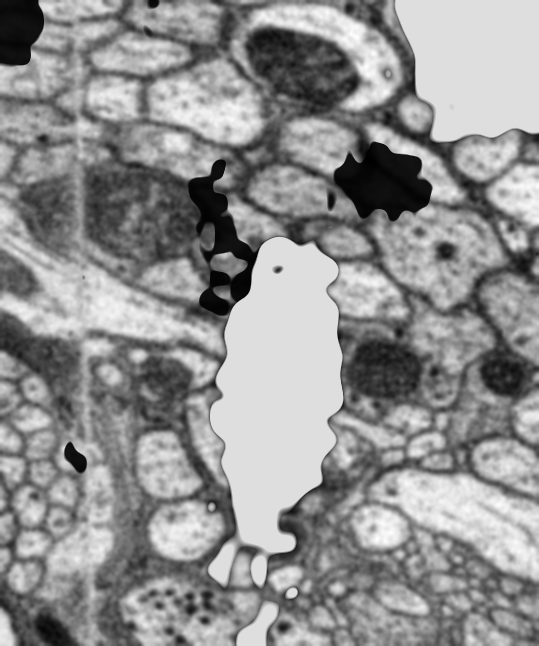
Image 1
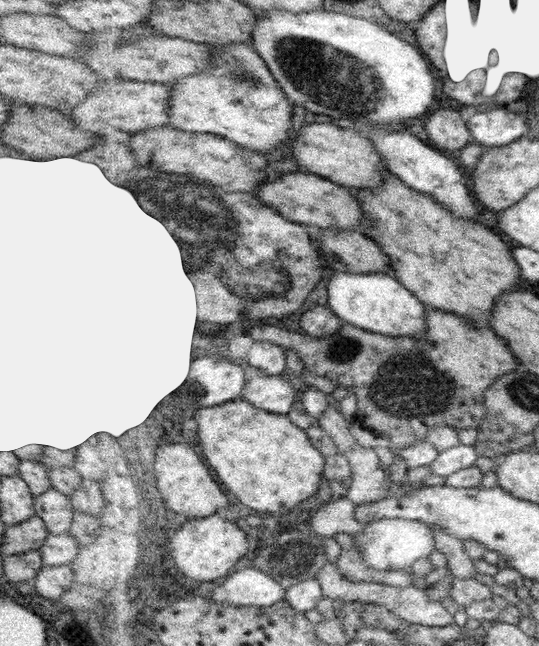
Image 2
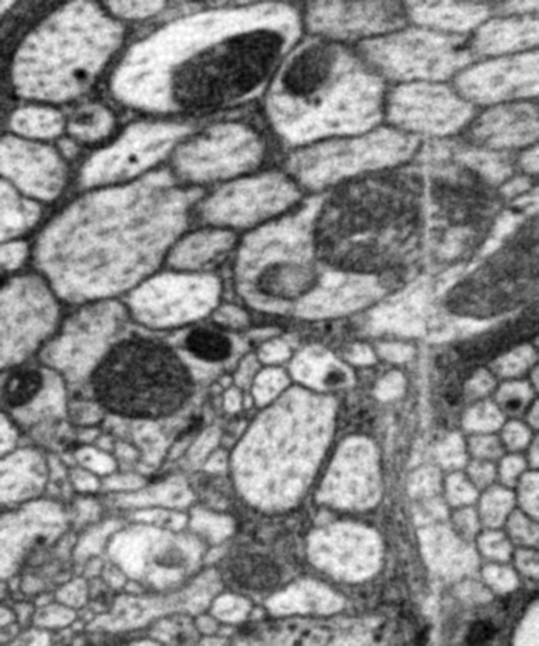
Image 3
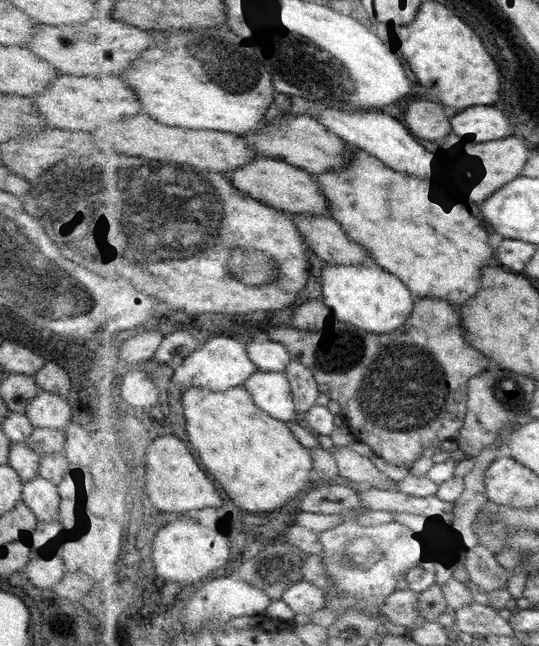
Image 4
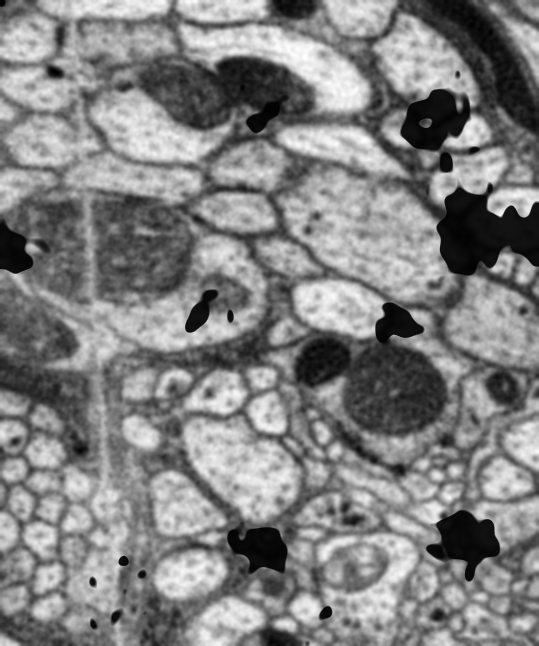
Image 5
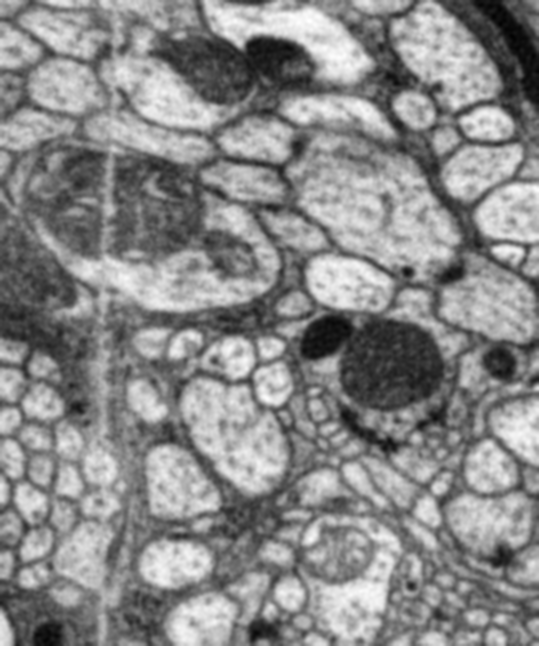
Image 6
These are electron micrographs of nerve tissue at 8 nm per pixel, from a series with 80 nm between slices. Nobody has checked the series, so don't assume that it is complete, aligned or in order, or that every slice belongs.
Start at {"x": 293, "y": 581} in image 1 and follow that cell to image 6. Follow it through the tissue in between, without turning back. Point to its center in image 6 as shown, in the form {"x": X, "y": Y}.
{"x": 288, "y": 591}

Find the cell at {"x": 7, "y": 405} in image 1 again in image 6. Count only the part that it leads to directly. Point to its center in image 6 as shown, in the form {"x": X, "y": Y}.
{"x": 9, "y": 383}

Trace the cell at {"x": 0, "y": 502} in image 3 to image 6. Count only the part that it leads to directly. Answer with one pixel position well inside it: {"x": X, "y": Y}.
{"x": 488, "y": 466}

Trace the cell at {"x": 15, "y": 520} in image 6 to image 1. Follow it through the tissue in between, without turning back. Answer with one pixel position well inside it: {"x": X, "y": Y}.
{"x": 0, "y": 531}

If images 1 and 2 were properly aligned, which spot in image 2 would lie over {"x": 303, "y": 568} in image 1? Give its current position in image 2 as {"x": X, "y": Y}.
{"x": 322, "y": 583}

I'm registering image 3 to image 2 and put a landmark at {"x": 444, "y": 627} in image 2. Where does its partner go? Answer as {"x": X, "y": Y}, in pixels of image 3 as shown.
{"x": 91, "y": 636}

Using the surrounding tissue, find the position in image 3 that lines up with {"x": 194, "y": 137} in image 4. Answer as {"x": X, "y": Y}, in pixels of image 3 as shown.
{"x": 347, "y": 145}

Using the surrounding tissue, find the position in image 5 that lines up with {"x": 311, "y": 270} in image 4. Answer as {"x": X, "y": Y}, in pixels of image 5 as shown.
{"x": 284, "y": 292}

